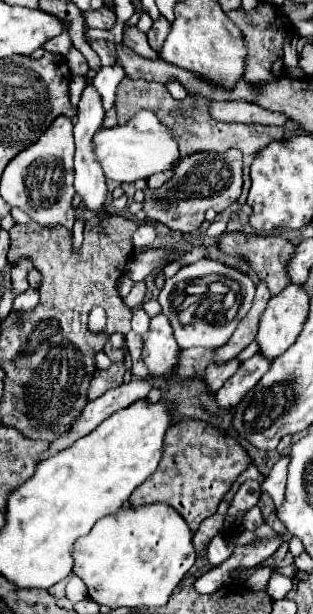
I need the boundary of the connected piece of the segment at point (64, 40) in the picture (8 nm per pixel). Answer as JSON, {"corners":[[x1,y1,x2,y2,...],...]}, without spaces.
{"corners":[[67,32,52,38,43,45,46,51,62,56,65,56,72,47,73,45]]}

